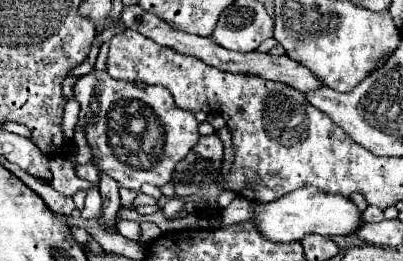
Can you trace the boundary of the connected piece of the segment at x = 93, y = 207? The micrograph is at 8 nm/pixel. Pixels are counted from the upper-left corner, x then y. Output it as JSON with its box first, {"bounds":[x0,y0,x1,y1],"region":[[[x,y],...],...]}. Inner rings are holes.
{"bounds":[80,189,102,221],"region":[[[90,189],[86,195],[86,207],[82,209],[80,215],[84,215],[90,221],[90,219],[100,219],[100,213],[102,213],[100,193],[98,193],[98,189]]]}

